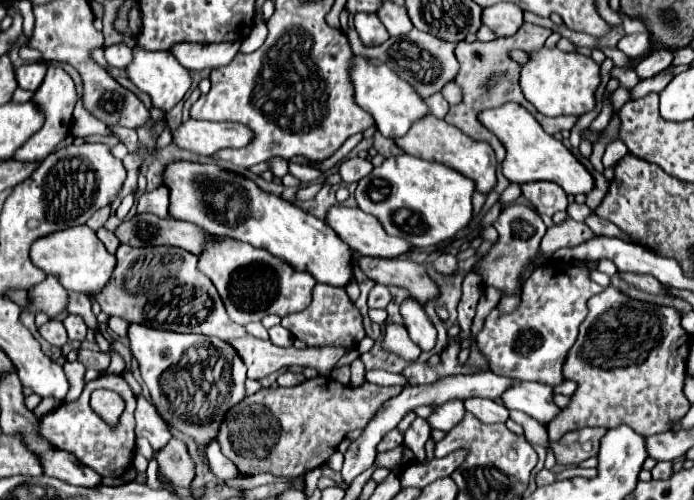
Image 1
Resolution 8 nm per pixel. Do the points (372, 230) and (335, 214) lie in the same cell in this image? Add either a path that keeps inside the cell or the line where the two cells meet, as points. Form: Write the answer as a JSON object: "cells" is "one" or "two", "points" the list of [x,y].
{"cells":"one","points":[[366,234]]}

